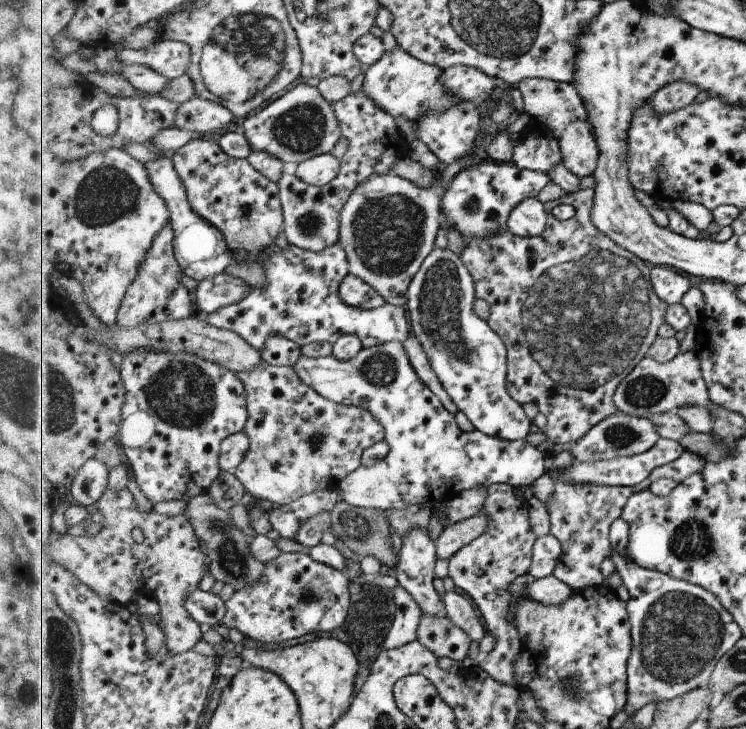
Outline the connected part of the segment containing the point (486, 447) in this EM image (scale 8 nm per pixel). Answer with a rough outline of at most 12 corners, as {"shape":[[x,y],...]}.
{"shape":[[401,341],[301,358],[303,382],[370,410],[387,458],[338,491],[434,509],[549,472],[526,440],[458,425]]}

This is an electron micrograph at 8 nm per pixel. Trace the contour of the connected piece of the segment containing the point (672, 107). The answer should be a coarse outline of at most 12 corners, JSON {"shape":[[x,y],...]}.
{"shape":[[685,81],[654,94],[649,106],[657,115],[677,112],[699,96]]}

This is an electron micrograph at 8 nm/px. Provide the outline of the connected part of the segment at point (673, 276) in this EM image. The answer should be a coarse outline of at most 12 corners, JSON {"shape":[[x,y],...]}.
{"shape":[[668,266],[651,274],[659,298],[681,304],[691,280]]}

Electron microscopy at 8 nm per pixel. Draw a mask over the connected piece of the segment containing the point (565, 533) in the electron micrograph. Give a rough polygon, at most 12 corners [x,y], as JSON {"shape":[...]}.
{"shape":[[685,450],[635,487],[555,479],[546,502],[563,547],[554,575],[602,585],[610,530],[655,481],[682,483],[706,458]]}

